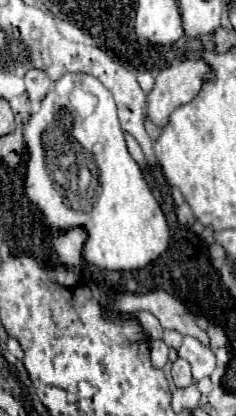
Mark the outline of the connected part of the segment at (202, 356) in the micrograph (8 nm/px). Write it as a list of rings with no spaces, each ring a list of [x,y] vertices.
[[[184,336],[182,346],[178,348],[178,356],[190,362],[192,376],[194,376],[196,382],[200,382],[202,378],[208,378],[216,368],[216,356],[212,354],[212,350],[202,346],[192,336]]]

